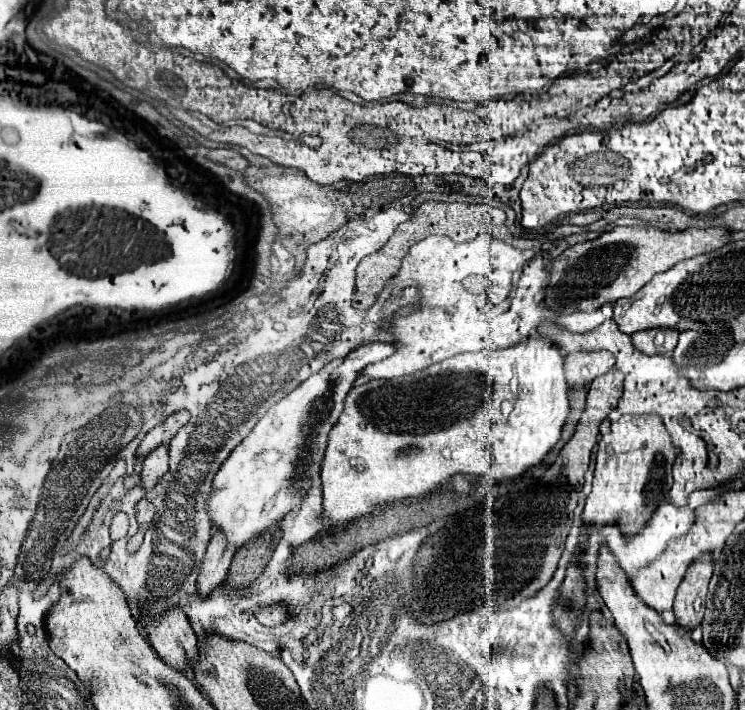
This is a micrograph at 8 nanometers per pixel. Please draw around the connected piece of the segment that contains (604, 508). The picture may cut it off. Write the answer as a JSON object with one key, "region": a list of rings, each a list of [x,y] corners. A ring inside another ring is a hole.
{"region":[[[621,416],[611,422],[609,432],[601,436],[593,490],[583,508],[583,522],[595,528],[617,524],[625,536],[635,536],[645,528],[649,516],[665,502],[665,488],[671,490],[671,466],[677,448],[671,444],[659,416]]]}

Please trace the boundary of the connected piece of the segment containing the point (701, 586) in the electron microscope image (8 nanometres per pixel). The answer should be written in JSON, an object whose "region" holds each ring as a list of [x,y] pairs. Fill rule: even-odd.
{"region":[[[703,556],[695,560],[695,564],[687,570],[673,604],[675,624],[683,630],[693,630],[701,624],[705,612],[705,596],[707,584],[711,580],[711,556]]]}

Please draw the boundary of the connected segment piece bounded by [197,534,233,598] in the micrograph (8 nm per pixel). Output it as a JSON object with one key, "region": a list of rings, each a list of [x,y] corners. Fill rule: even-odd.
{"region":[[[213,534],[197,576],[197,590],[203,598],[207,598],[211,590],[225,580],[231,558],[233,558],[233,550],[225,544],[225,540],[219,534]]]}

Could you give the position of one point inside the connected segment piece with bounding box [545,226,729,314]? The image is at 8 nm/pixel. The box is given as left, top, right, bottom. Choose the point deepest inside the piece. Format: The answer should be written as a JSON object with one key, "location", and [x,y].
{"location":[615,265]}

